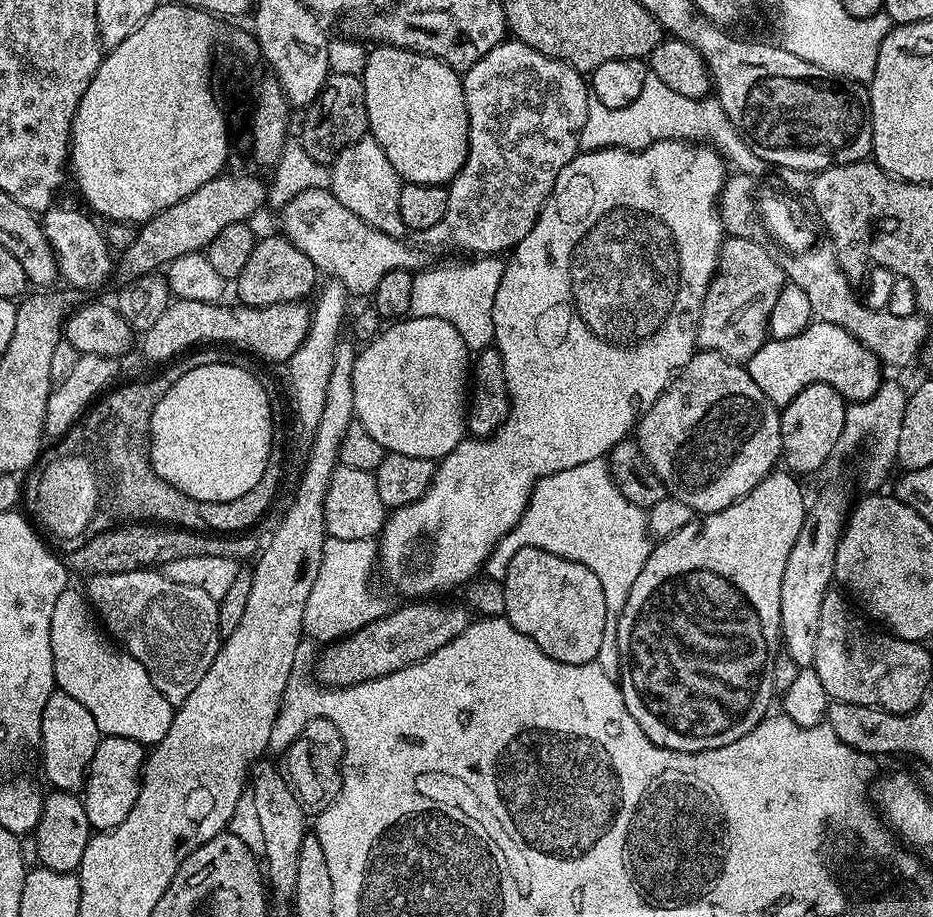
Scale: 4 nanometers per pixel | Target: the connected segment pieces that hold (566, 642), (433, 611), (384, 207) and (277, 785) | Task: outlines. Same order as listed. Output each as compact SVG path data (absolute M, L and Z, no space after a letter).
M523 548L510 558L502 581L505 590L503 615L528 640L533 640L545 656L563 664L590 664L595 661L598 646L602 646L602 634L609 631L610 621L606 610L606 598L602 594L602 582L590 574L586 566L573 560L550 554L541 548Z
M408 602L405 608L398 607L395 610L391 610L384 617L378 618L376 621L370 622L368 625L362 626L357 632L352 632L348 636L345 636L343 639L337 640L335 643L329 643L327 645L326 650L328 653L323 653L322 656L322 668L324 664L324 672L329 676L331 683L336 686L343 686L345 684L361 684L366 680L373 680L374 678L382 678L386 674L390 674L391 672L397 672L398 670L402 670L406 666L410 666L411 664L421 664L423 660L427 658L430 654L434 654L438 650L442 650L442 646L446 646L450 643L454 638L458 638L462 634L462 630L466 630L466 626L470 623L470 615L469 609L465 607L463 603L460 604L440 604L444 602Z
M365 138L346 146L330 165L330 191L336 195L338 202L342 202L342 206L346 206L346 210L358 214L358 218L362 218L362 222L366 222L374 230L380 230L382 234L399 237L405 235L406 229L402 216L398 214L398 194L401 187L400 175L394 170L394 166L390 166L390 158L386 158L379 142L371 138Z
M267 760L259 761L250 778L250 800L254 804L254 814L258 818L258 828L262 834L262 860L264 876L269 889L276 894L290 896L298 876L299 851L302 848L302 838L308 835L306 828L307 815L304 808L293 793L289 781Z

